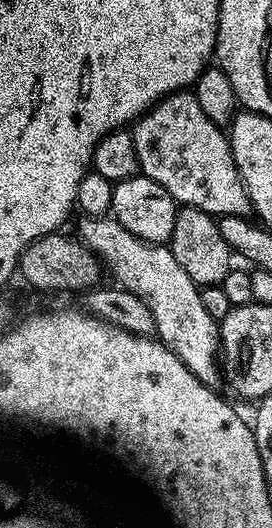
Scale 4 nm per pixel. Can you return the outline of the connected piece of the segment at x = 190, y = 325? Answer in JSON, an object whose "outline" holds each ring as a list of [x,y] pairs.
{"outline":[[[84,217],[79,220],[79,238],[84,240],[90,250],[100,258],[101,264],[105,268],[112,270],[112,275],[117,284],[122,285],[123,290],[132,291],[148,304],[150,313],[156,322],[155,334],[160,342],[171,349],[187,367],[192,370],[203,383],[211,384],[212,378],[218,375],[218,356],[220,355],[220,324],[217,319],[212,317],[202,305],[200,296],[201,288],[197,287],[190,277],[186,277],[186,269],[174,261],[174,253],[171,246],[158,243],[145,243],[130,229],[126,229],[114,217]]]}

